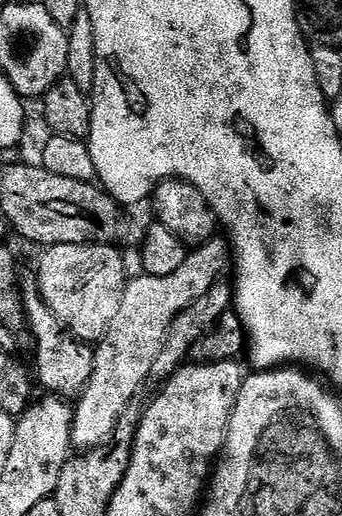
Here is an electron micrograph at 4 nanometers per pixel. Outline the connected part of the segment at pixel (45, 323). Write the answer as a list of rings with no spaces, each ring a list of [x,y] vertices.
[[[23,274],[20,279],[20,294],[24,323],[30,327],[30,335],[34,338],[34,367],[36,379],[42,382],[43,392],[67,401],[77,400],[82,394],[84,385],[88,385],[88,377],[92,377],[94,364],[94,347],[89,342],[75,339],[62,322],[46,307],[41,293],[38,292],[38,280],[33,274]]]

